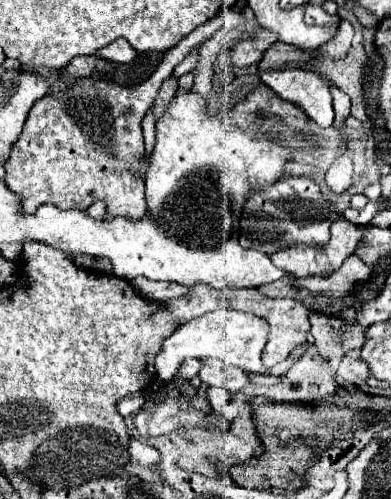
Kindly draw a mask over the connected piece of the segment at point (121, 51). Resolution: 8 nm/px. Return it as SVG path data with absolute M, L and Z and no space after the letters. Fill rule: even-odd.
M116 39L110 45L106 45L104 49L100 49L96 55L104 57L108 61L116 61L116 63L130 63L136 57L136 49L126 39Z

